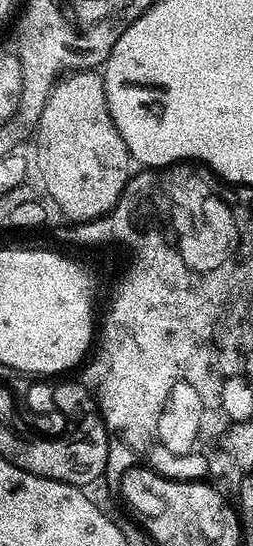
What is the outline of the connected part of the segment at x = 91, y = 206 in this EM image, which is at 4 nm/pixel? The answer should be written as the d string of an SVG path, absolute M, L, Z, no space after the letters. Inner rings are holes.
M77 70L56 82L35 132L34 165L39 165L48 199L55 201L68 223L91 222L120 205L119 198L133 174L133 159L111 119L102 73Z

